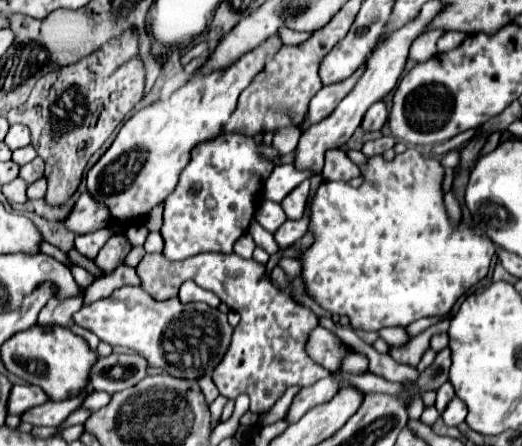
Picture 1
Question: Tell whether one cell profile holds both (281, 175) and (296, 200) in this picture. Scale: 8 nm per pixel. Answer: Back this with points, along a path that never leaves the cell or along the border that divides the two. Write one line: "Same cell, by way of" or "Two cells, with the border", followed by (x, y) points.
Two cells, with the border (280, 203), (297, 185), (309, 179)

